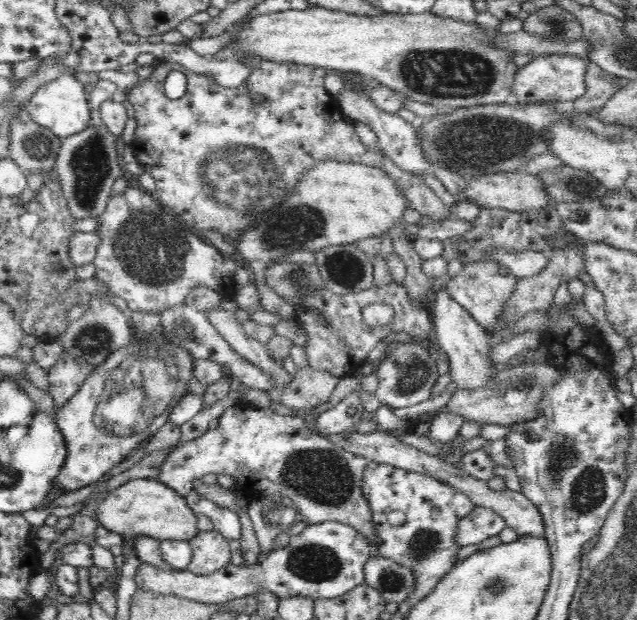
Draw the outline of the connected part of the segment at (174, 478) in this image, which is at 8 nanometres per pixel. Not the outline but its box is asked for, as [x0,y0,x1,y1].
[155,402,379,556]

